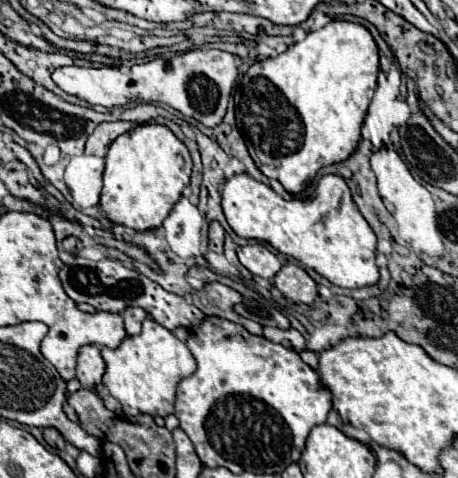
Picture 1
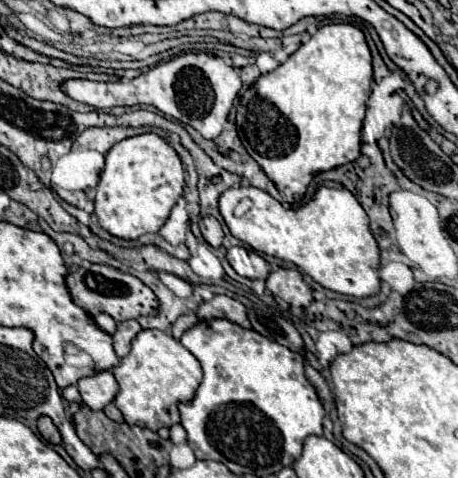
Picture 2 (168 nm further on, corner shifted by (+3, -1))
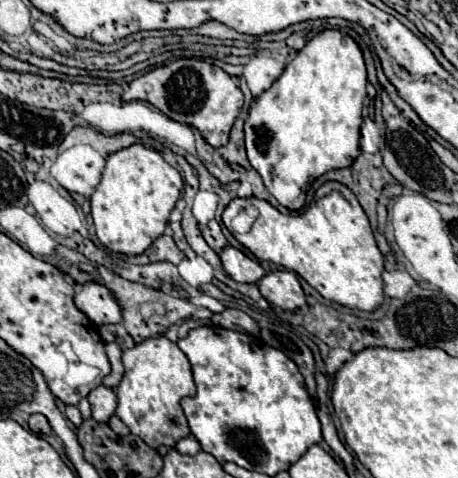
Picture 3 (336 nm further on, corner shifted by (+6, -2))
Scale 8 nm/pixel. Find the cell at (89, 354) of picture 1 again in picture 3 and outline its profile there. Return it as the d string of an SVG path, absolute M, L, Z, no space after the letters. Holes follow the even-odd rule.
M100 384L88 394L88 402L92 404L92 418L96 422L108 422L108 418L116 410L116 394L112 388Z

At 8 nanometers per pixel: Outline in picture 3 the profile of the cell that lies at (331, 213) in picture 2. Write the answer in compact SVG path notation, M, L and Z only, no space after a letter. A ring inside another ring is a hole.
M330 192L324 198L316 200L304 214L280 214L274 206L270 206L266 200L260 198L232 198L230 204L226 206L222 220L234 218L240 210L246 206L256 206L260 216L252 224L252 228L244 234L234 234L234 238L246 246L258 260L274 262L278 266L284 266L288 270L294 270L300 274L314 290L318 290L324 298L338 302L348 308L378 308L382 298L384 298L384 282L382 282L382 270L384 270L384 258L374 242L372 228L368 224L366 216L358 216L356 208L362 208L360 204L350 204L340 192Z

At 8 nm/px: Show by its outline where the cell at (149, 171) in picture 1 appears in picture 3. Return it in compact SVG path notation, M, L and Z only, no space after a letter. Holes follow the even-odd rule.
M132 144L106 158L102 180L92 194L92 218L98 240L112 252L142 254L166 228L168 216L180 198L182 178L164 156L144 144Z

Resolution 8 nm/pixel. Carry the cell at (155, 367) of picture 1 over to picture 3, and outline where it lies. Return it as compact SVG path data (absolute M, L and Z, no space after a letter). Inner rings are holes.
M164 334L146 338L142 344L124 350L124 378L116 386L118 408L116 416L130 428L132 434L140 436L148 446L158 448L160 444L172 448L176 440L190 434L180 398L194 396L196 384L192 378L192 366L186 354L170 342Z

